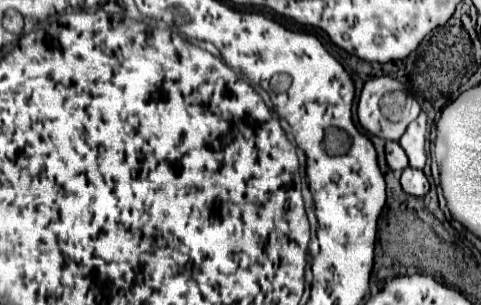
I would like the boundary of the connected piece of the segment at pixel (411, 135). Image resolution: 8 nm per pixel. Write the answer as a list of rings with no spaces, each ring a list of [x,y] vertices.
[[[422,112],[404,132],[404,136],[400,138],[400,146],[404,148],[404,152],[410,158],[410,166],[422,170],[424,162],[426,162],[426,114]]]

